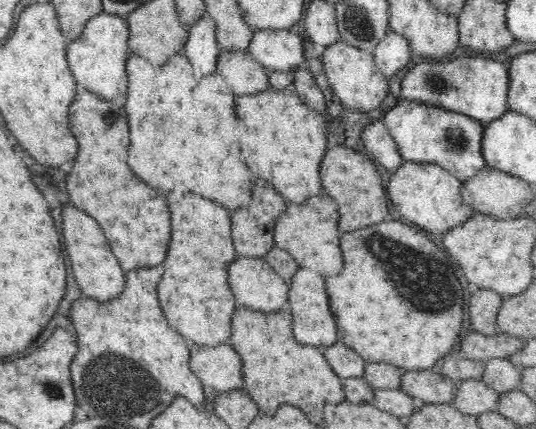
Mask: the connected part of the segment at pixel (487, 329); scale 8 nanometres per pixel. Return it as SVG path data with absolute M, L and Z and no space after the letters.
M479 288L469 297L469 321L473 330L487 336L501 329L497 325L497 313L501 309L502 296L492 289Z

